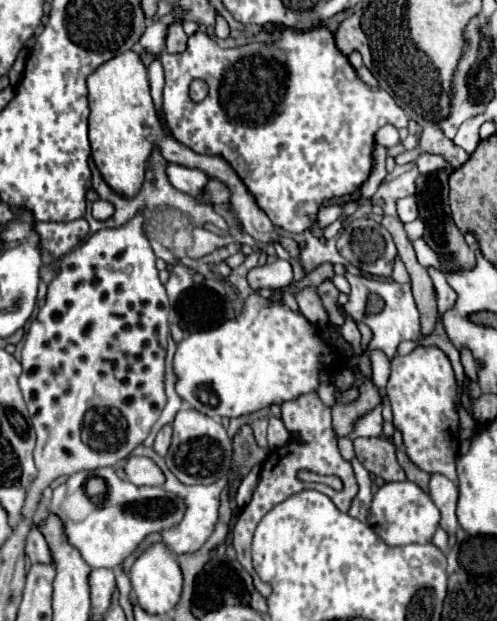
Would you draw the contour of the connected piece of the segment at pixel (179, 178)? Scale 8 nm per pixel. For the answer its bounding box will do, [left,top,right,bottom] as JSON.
[166,163,208,197]

